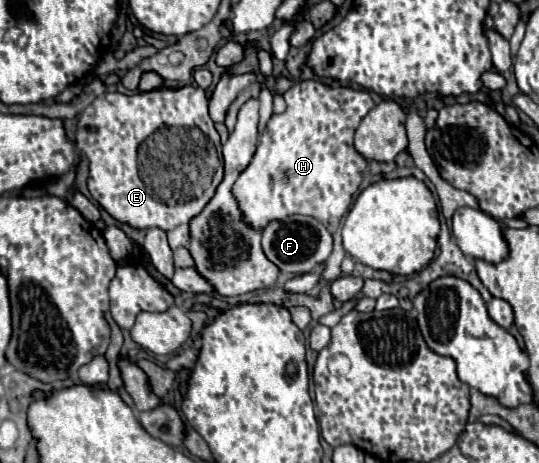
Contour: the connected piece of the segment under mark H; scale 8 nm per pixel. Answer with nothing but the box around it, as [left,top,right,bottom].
[233,80,375,234]

